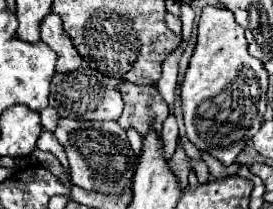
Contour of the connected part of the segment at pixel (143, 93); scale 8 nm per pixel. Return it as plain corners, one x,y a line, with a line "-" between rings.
119,82
117,90
125,102
123,114
117,118
117,124
125,130
135,128
141,138
145,138
149,130
161,134
161,124
169,116
169,110
157,88

